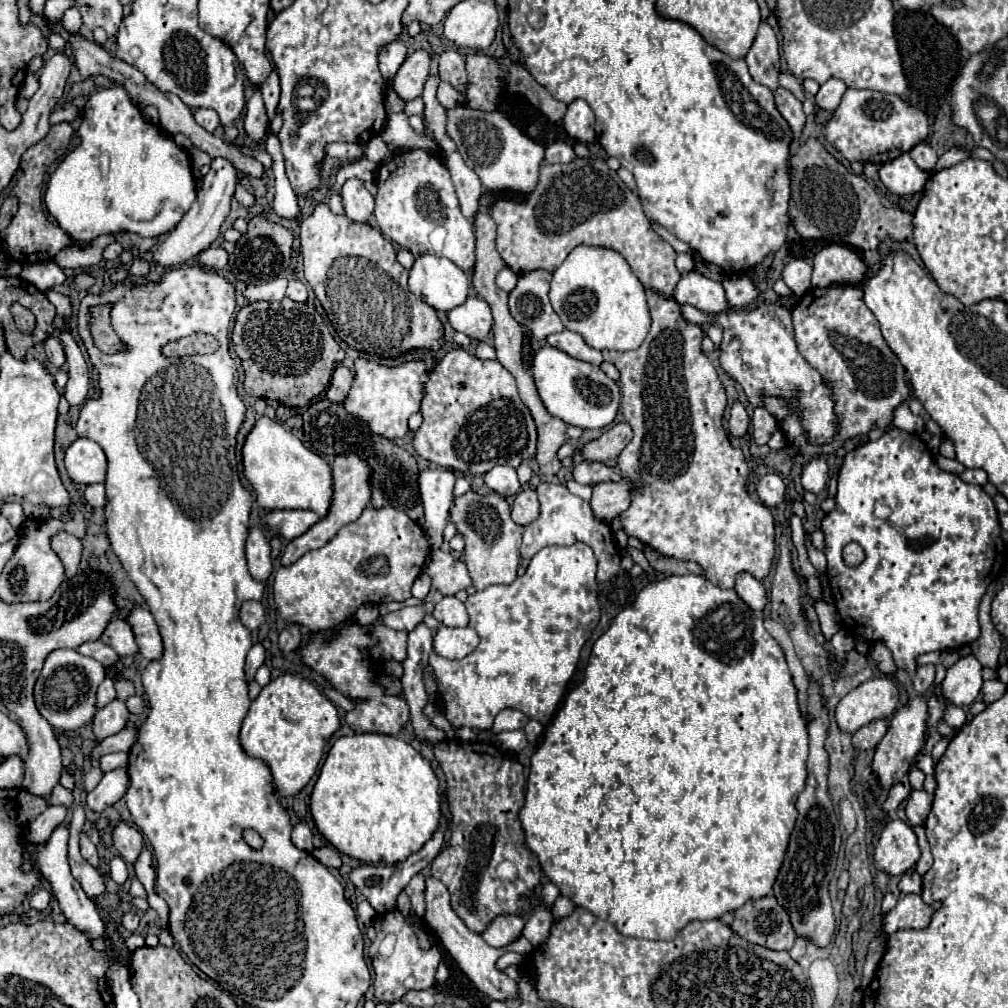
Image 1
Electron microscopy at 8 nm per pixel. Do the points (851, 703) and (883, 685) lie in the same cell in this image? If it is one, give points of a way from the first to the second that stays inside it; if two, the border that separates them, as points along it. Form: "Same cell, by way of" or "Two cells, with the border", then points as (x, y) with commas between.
Same cell, by way of (861, 691)

